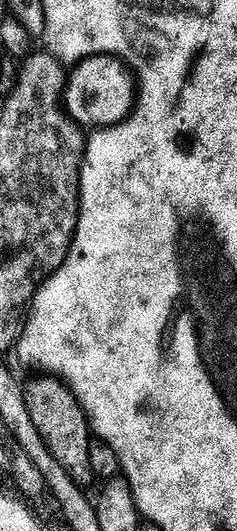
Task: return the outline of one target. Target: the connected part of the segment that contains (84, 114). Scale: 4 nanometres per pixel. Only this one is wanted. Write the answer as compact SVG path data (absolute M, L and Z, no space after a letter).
M101 53L91 54L75 64L64 86L63 108L69 119L81 129L118 127L133 113L137 103L138 83L125 64Z

